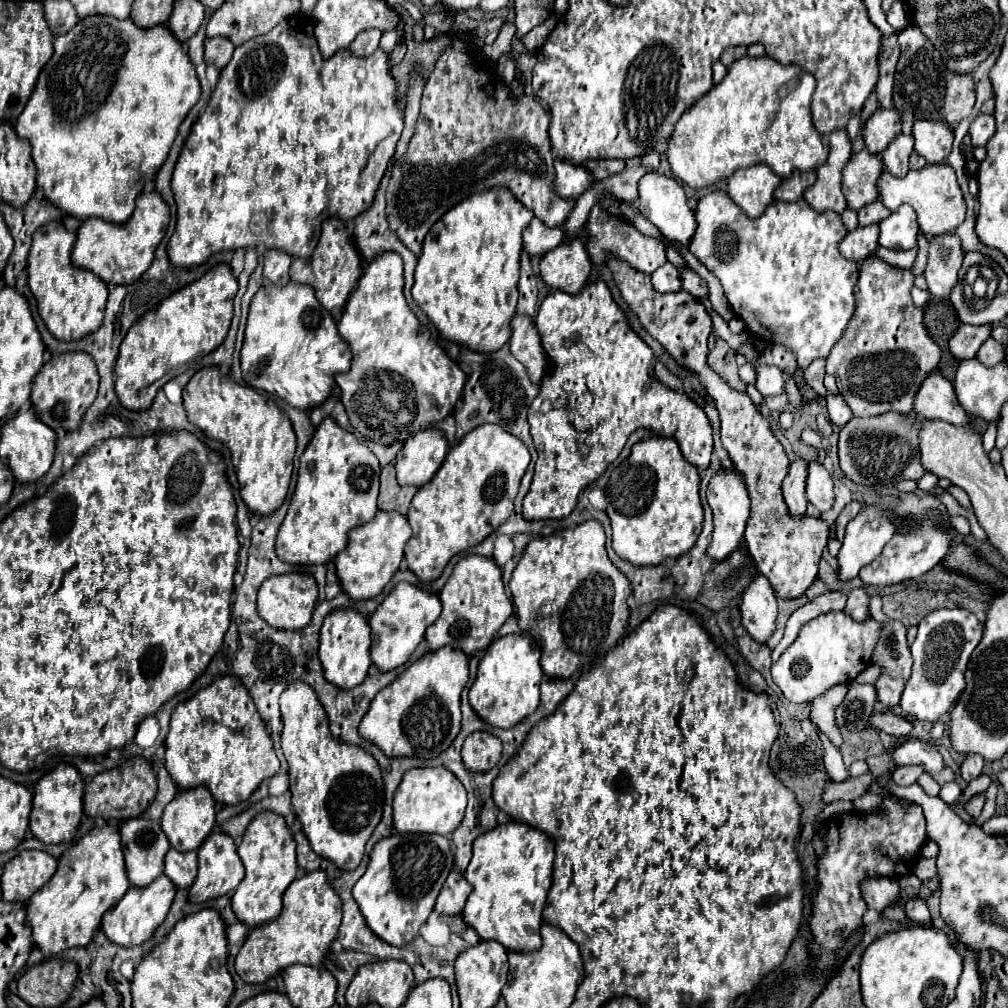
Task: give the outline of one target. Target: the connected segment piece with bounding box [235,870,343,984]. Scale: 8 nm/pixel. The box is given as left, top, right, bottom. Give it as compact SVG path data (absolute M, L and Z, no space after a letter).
M321 870L307 872L303 878L293 880L283 896L281 914L267 924L253 928L235 958L235 970L247 984L263 984L267 978L277 976L291 964L307 964L319 968L323 956L329 952L331 942L337 938L341 926L341 898L327 882Z

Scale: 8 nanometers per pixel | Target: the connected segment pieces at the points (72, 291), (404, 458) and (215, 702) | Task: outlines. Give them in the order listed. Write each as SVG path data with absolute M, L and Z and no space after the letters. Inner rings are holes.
M49 222L35 230L33 244L27 256L27 284L37 298L39 314L47 324L47 330L57 340L81 340L95 332L103 324L107 304L107 284L89 270L75 268L71 264L71 248L75 244L75 232L69 232L61 222Z
M423 430L405 442L397 452L395 470L401 486L425 486L447 456L449 444L441 430Z
M217 676L211 686L203 688L191 700L179 704L173 710L171 728L165 738L165 768L179 788L191 790L203 786L217 802L227 806L247 800L263 780L277 774L279 758L273 750L271 736L267 734L265 722L261 720L247 688L243 688L237 676Z

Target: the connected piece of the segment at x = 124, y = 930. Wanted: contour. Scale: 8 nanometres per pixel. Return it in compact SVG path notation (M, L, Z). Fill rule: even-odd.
M159 876L147 888L131 886L127 890L127 894L121 898L121 902L103 916L103 924L101 924L103 932L117 946L139 946L139 944L143 944L145 940L149 940L153 936L153 932L165 920L169 906L175 898L175 892L177 892L177 888L171 884L171 880L167 880L167 876Z

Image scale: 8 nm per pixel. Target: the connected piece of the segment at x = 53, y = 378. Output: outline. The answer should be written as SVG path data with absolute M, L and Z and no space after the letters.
M85 352L53 354L51 360L41 368L41 372L33 380L31 402L41 422L45 422L53 430L71 432L79 428L85 410L97 398L97 388L99 388L99 374L91 356L87 356Z

